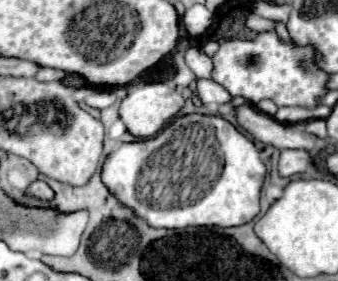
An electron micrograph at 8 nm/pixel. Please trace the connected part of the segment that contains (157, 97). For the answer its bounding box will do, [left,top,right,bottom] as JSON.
[119,83,183,139]

